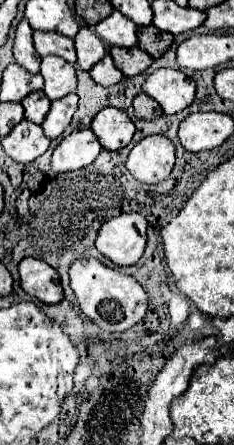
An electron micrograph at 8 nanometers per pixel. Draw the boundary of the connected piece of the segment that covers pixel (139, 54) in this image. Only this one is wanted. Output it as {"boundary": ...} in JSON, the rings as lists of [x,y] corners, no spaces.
{"boundary":[[[114,46],[114,48],[110,48],[110,56],[112,56],[116,68],[120,68],[124,76],[136,76],[152,64],[152,56],[138,46],[132,46],[132,48]]]}

